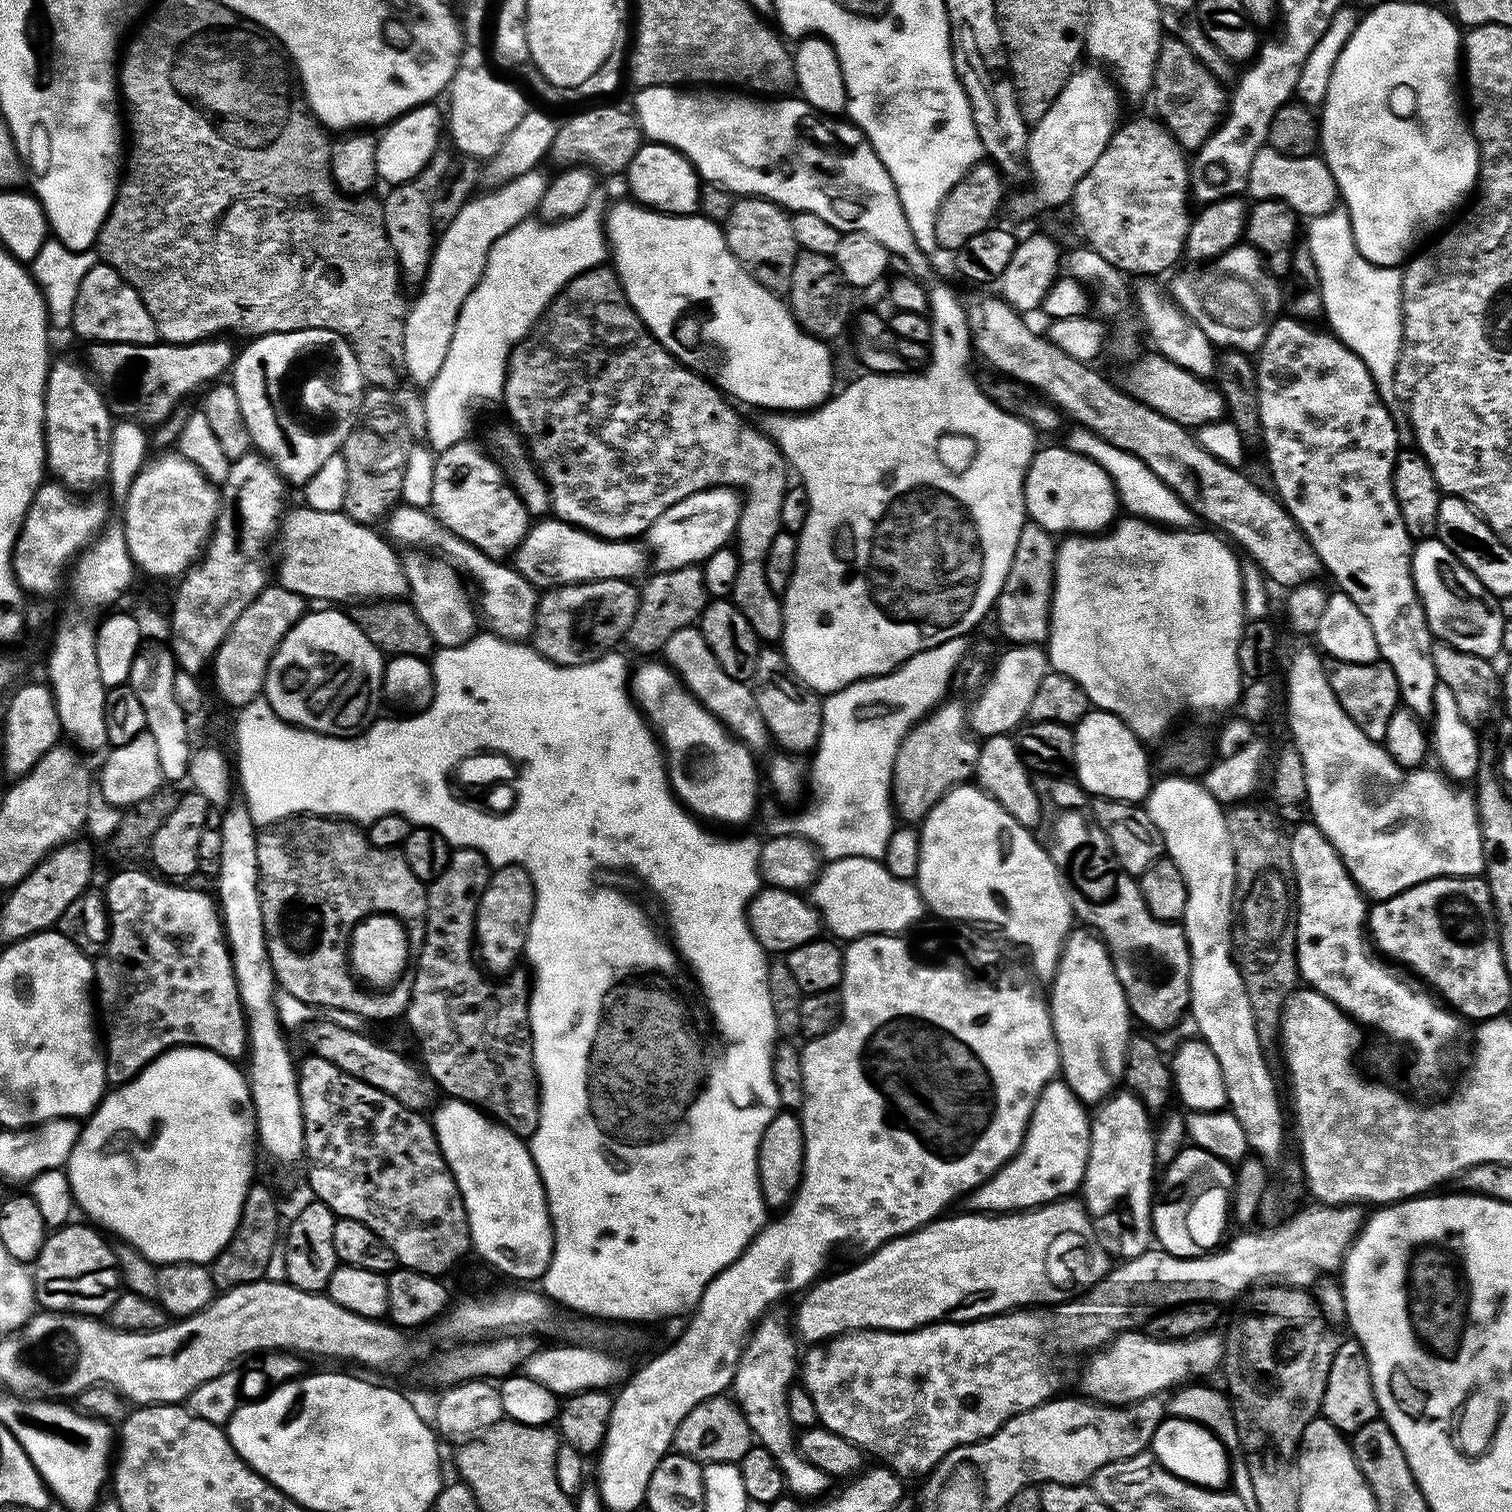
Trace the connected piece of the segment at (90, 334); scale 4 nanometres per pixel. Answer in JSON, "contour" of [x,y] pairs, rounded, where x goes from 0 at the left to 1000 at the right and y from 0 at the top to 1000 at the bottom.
{"contour":[[[65,173],[54,184],[52,197],[49,198],[48,220],[56,222],[56,226],[67,228],[103,228],[103,214],[97,205],[94,197],[75,177]]]}

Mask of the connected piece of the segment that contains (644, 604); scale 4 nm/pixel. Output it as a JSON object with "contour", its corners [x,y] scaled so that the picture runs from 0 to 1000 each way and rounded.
{"contour":[[[459,373],[431,380],[426,389],[425,386],[423,393],[422,403],[419,406],[419,411],[415,415],[414,426],[421,431],[431,431],[429,433],[436,432],[448,417],[458,415],[470,396],[466,385],[466,376]]]}

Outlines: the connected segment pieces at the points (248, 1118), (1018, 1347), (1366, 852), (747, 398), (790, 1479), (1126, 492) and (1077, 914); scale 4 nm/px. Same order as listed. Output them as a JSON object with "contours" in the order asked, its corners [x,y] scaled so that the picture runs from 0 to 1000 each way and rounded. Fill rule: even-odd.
{"contours":[[[[122,692],[121,693],[114,693],[111,696],[108,696],[103,701],[100,701],[96,706],[95,706],[88,714],[85,714],[83,716],[75,719],[73,722],[69,724],[67,728],[66,731],[63,732],[63,735],[60,738],[58,739],[57,743],[53,747],[53,752],[51,753],[51,757],[48,759],[48,762],[45,766],[44,771],[44,776],[46,782],[46,784],[48,786],[48,792],[51,800],[53,799],[59,804],[58,806],[60,808],[62,810],[65,811],[67,813],[72,812],[77,817],[80,817],[83,820],[85,826],[89,827],[93,829],[96,833],[101,835],[101,837],[106,837],[111,836],[126,836],[126,837],[137,837],[144,829],[147,827],[148,825],[152,821],[152,819],[155,816],[155,813],[157,811],[159,808],[159,804],[160,803],[160,798],[161,797],[161,793],[164,789],[164,786],[167,785],[168,782],[168,778],[167,778],[167,757],[168,759],[168,755],[170,753],[171,749],[169,747],[169,733],[167,731],[167,720],[164,719],[164,713],[161,708],[159,709],[156,707],[157,704],[149,700],[147,697],[144,697],[142,694],[138,693],[131,693],[129,692]]],[[[735,857],[733,860],[717,860],[709,858],[706,861],[698,862],[695,864],[680,864],[677,866],[667,866],[660,870],[651,870],[649,873],[640,874],[622,874],[612,876],[610,878],[604,878],[602,881],[585,881],[584,880],[562,880],[557,884],[552,884],[549,886],[540,888],[534,895],[530,897],[530,917],[538,925],[538,930],[541,933],[541,940],[552,948],[560,951],[563,955],[567,955],[575,964],[580,963],[580,966],[589,971],[593,976],[608,976],[611,978],[621,968],[622,964],[628,962],[637,955],[644,955],[657,950],[669,937],[686,931],[687,929],[696,925],[698,921],[704,915],[704,910],[701,907],[704,905],[704,897],[709,897],[711,894],[722,895],[728,890],[732,890],[736,884],[741,882],[741,873],[746,876],[746,870],[741,870],[738,865],[735,865]]],[[[860,429],[852,437],[853,489],[861,499],[861,507],[864,507],[864,536],[885,562],[894,583],[903,593],[911,596],[952,579],[979,579],[981,575],[981,553],[976,539],[976,526],[973,523],[962,524],[952,510],[946,511],[944,507],[929,508],[919,501],[915,491],[903,488],[882,462],[876,437],[873,437],[874,432],[868,429]]],[[[420,134],[415,134],[407,136],[405,134],[401,140],[401,157],[401,163],[403,165],[403,172],[406,175],[407,182],[410,184],[410,188],[413,190],[414,197],[418,200],[426,215],[431,218],[438,230],[442,231],[450,240],[455,241],[458,245],[462,246],[464,249],[470,251],[477,259],[490,268],[501,267],[503,270],[508,270],[505,271],[537,271],[551,261],[550,233],[548,231],[550,229],[542,222],[536,222],[536,220],[532,220],[527,213],[526,210],[524,208],[523,203],[514,194],[511,193],[507,189],[504,189],[497,180],[494,180],[487,173],[487,169],[481,165],[481,161],[477,149],[474,146],[468,146],[465,142],[440,143],[432,140],[431,138],[425,137]]],[[[511,869],[506,870],[497,879],[489,895],[489,900],[487,902],[483,921],[487,929],[491,933],[502,957],[512,962],[519,976],[521,986],[526,991],[542,991],[547,987],[545,986],[549,981],[549,977],[530,963],[525,950],[524,938],[521,937],[521,919],[525,915],[524,909],[526,907],[527,909],[528,907],[527,887],[522,878],[522,881],[521,877],[517,874],[513,873]]],[[[712,282],[710,284],[710,286],[706,288],[706,291],[705,291],[706,296],[708,296],[710,299],[712,299],[714,302],[718,302],[723,304],[734,315],[736,321],[738,322],[740,333],[743,335],[744,333],[749,338],[747,339],[749,342],[755,344],[761,344],[763,347],[778,351],[788,350],[790,347],[788,346],[792,346],[792,341],[755,304],[747,299],[738,296],[734,292],[719,284],[718,282]]],[[[745,578],[739,579],[738,589],[731,595],[720,595],[715,590],[710,589],[709,605],[715,612],[719,612],[724,616],[733,626],[733,630],[737,639],[737,644],[739,644],[739,649],[742,649],[743,657],[746,661],[747,670],[757,677],[761,679],[763,683],[773,681],[782,674],[783,669],[788,663],[787,655],[787,628],[786,621],[782,613],[780,610],[774,608],[767,608],[761,604],[758,597],[755,594],[755,589],[753,584]]]]}

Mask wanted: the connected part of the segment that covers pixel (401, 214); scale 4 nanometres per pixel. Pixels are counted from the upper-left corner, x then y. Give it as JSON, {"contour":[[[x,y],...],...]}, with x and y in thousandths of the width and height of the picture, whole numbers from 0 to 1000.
{"contour":[[[290,99],[276,116],[265,122],[259,122],[256,125],[257,128],[253,130],[257,163],[261,165],[262,173],[265,175],[265,183],[274,189],[280,188],[282,184],[283,177],[285,176],[287,163],[286,134],[287,130],[290,129],[290,123],[292,123],[292,118],[296,114],[296,110],[299,107],[298,103],[296,103],[294,99]]]}

